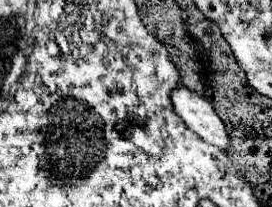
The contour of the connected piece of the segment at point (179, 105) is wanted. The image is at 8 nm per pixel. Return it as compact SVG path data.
M177 85L175 91L171 91L171 101L175 113L187 123L189 129L193 129L203 141L227 149L229 147L229 137L225 131L223 121L217 117L215 109L211 103L201 97L199 93L187 89L185 85Z

